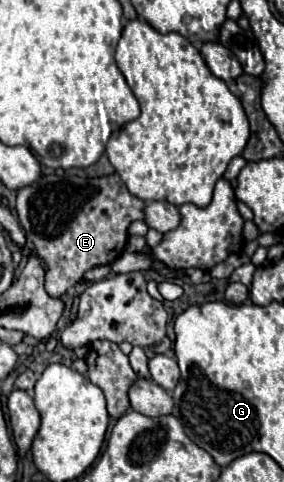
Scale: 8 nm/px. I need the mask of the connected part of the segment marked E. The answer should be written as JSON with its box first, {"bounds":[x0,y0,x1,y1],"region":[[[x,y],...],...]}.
{"bounds":[17,174,145,296],"region":[[[117,174],[101,176],[101,178],[57,178],[43,176],[37,184],[25,186],[17,192],[17,216],[21,226],[25,228],[27,240],[33,242],[37,254],[47,262],[49,270],[45,274],[45,286],[51,296],[61,296],[69,288],[77,286],[83,274],[95,266],[113,264],[125,250],[129,242],[129,226],[135,220],[143,220],[145,202],[137,196],[131,196],[127,186]]]}

